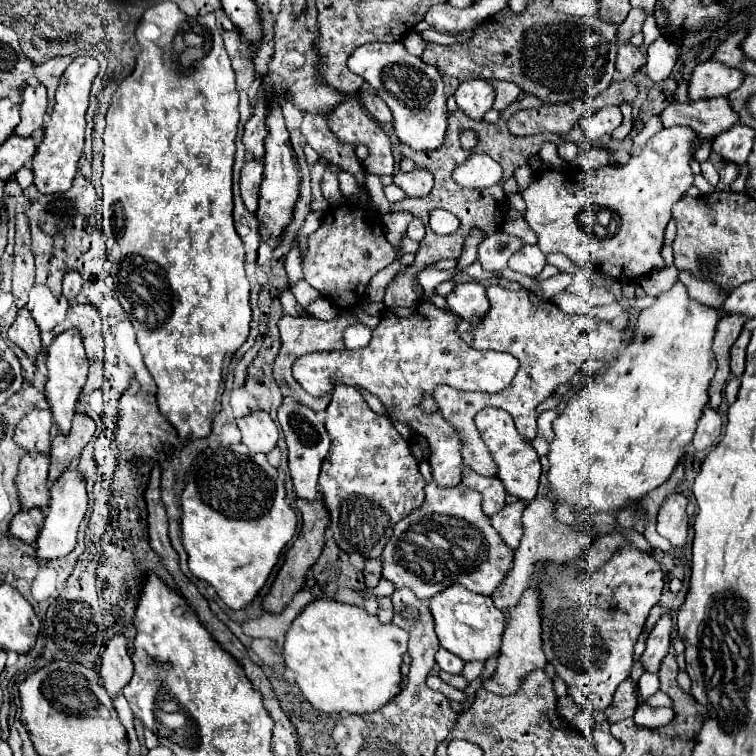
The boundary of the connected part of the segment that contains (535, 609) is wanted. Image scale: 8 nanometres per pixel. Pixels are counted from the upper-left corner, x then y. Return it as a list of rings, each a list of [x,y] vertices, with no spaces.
[[[534,586],[526,588],[520,602],[516,608],[510,608],[506,632],[502,638],[502,654],[498,658],[498,668],[494,676],[484,684],[488,692],[510,696],[516,694],[528,676],[528,672],[544,668],[546,666],[546,656],[542,652],[542,638],[540,638],[540,596]]]

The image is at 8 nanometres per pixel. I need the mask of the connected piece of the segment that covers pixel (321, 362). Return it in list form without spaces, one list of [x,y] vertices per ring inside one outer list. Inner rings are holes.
[[[416,302],[412,308],[384,310],[366,348],[304,354],[296,360],[292,370],[298,384],[314,396],[330,394],[336,384],[362,386],[378,396],[390,418],[410,424],[414,432],[430,442],[428,462],[432,466],[432,478],[442,488],[450,488],[458,486],[462,478],[464,460],[460,456],[460,438],[440,412],[424,414],[418,408],[422,394],[434,392],[438,384],[448,384],[464,392],[500,392],[512,382],[518,370],[518,360],[506,352],[470,348],[458,338],[456,316],[452,312],[438,310],[434,304]]]

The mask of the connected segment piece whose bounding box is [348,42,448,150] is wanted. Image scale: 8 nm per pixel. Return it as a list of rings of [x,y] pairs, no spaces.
[[[370,42],[354,50],[348,58],[348,68],[362,76],[392,112],[396,136],[414,150],[434,150],[444,142],[448,128],[448,106],[444,82],[436,68],[412,56],[402,42]]]

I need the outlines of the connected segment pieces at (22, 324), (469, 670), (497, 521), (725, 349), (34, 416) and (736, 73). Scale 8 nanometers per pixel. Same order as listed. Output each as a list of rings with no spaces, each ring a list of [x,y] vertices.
[[[22,308],[14,320],[14,324],[8,330],[8,338],[24,350],[24,354],[36,362],[38,354],[42,352],[42,344],[40,344],[40,332],[38,326],[34,322],[34,318],[30,316],[30,312],[26,308]]]
[[[468,662],[468,664],[464,666],[464,670],[462,670],[462,676],[464,676],[468,682],[472,682],[472,680],[476,680],[476,678],[480,676],[482,670],[484,670],[484,664],[480,664],[480,662]]]
[[[516,500],[512,504],[506,504],[500,512],[496,512],[496,516],[492,516],[492,526],[500,532],[502,540],[516,550],[522,538],[522,510],[524,510],[524,500]]]
[[[728,314],[718,324],[718,330],[714,336],[714,346],[712,346],[716,362],[718,362],[718,370],[716,370],[716,376],[712,378],[712,384],[710,384],[710,402],[708,402],[708,406],[714,410],[720,406],[724,386],[730,378],[730,346],[736,342],[744,322],[748,322],[746,316]]]
[[[34,408],[16,426],[14,442],[30,454],[46,454],[50,450],[50,428],[52,428],[50,410]]]
[[[708,60],[696,66],[694,76],[690,80],[688,96],[692,100],[728,96],[742,84],[744,78],[746,78],[744,72],[736,68],[728,68],[726,64],[720,64],[718,60]]]

